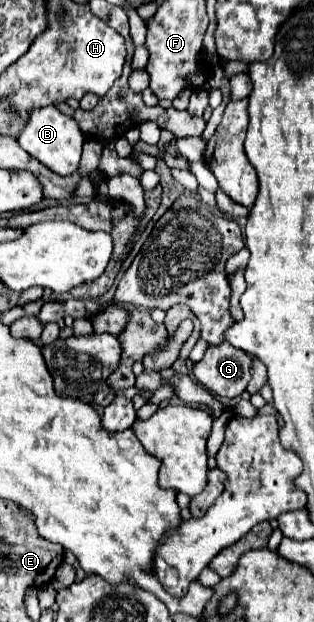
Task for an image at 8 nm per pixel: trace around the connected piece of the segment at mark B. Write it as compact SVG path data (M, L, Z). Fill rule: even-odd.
M48 105L48 107L40 107L40 109L30 111L28 121L22 127L22 131L18 133L16 141L20 143L20 147L26 153L30 153L34 159L38 159L42 165L46 165L54 173L72 175L78 169L78 163L80 163L84 135L80 131L78 123L72 117L60 113L54 105Z

